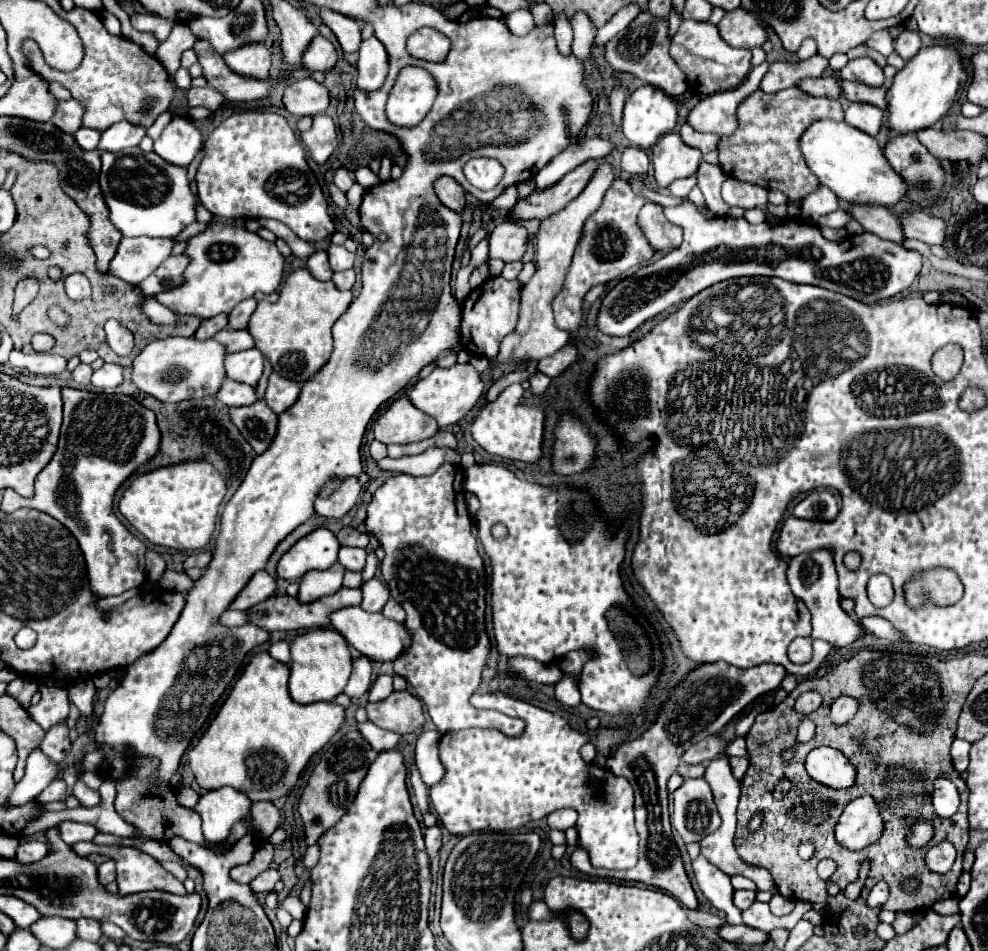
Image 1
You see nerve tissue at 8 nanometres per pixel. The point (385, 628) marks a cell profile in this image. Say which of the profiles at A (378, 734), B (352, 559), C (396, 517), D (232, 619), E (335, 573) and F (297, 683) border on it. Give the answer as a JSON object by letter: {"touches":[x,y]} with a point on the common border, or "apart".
{"A":"apart","B":"apart","C":{"touches":[411,642]},"D":"apart","E":"apart","F":{"touches":[340,635]}}

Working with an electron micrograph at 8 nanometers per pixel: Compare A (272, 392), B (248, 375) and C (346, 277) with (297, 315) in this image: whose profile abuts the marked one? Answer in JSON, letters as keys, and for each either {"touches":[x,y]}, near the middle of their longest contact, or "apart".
{"A":{"touches":[287,377]},"B":{"touches":[261,352]},"C":{"touches":[338,288]}}

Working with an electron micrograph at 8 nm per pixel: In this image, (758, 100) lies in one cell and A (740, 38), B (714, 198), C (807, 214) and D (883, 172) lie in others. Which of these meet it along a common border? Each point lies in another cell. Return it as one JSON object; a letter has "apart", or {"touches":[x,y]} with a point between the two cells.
{"A":"apart","B":{"touches":[722,170]},"C":{"touches":[808,194]},"D":{"touches":[802,153]}}

